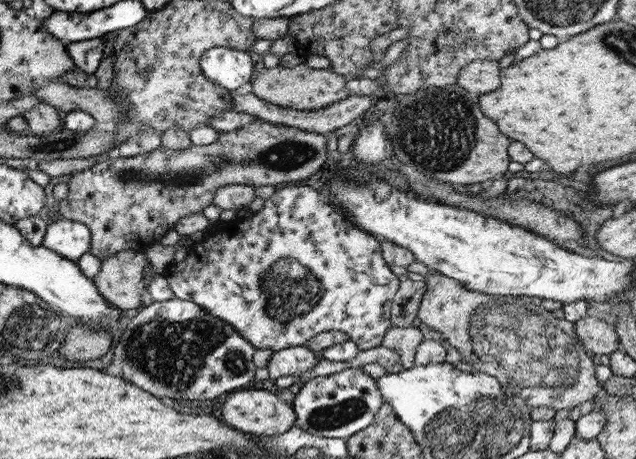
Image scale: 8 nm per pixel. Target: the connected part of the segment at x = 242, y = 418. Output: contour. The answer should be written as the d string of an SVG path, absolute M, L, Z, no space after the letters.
M248 388L228 393L221 406L220 419L233 429L244 433L275 436L293 426L295 413L291 404L284 404L278 394L264 388Z

